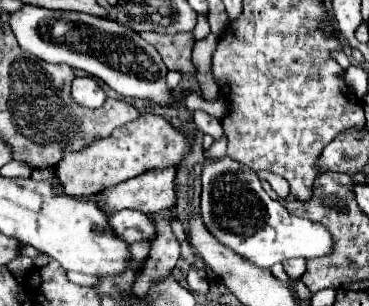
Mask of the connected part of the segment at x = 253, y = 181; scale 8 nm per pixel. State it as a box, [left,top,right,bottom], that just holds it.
[200,152,332,268]

